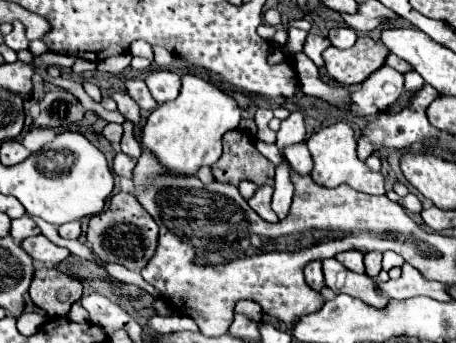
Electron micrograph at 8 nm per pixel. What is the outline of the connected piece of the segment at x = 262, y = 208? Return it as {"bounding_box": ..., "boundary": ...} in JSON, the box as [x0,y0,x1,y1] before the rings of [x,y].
{"bounding_box":[249,186,277,222],"boundary":[[[259,186],[257,192],[253,194],[253,198],[249,198],[249,206],[265,220],[265,222],[277,222],[277,214],[271,210],[271,194],[273,188],[271,186]]]}

